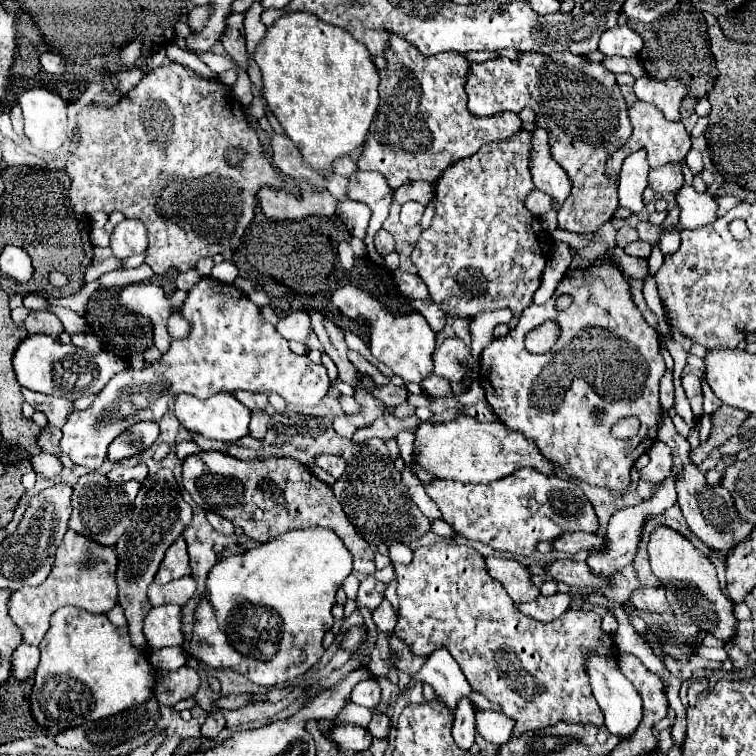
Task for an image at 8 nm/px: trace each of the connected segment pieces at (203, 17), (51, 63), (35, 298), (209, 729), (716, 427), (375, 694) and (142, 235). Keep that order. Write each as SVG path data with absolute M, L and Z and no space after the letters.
M196 7L192 13L190 13L190 19L188 19L188 25L194 29L194 33L202 31L204 29L204 23L208 21L210 17L210 11L206 7Z
M44 53L44 55L40 55L40 65L42 65L44 71L48 71L48 73L52 73L52 75L62 75L62 73L64 73L64 63L62 63L60 57L54 55L54 53Z
M34 293L28 294L23 298L23 305L32 310L46 310L49 306L44 298Z
M216 709L214 713L208 715L206 723L202 725L202 737L216 737L224 727L226 727L226 719L224 719L222 711Z
M722 405L722 407L712 415L712 435L710 435L710 439L708 439L704 445L700 445L700 453L696 453L696 451L690 453L692 461L694 461L696 465L700 465L700 463L708 457L708 453L710 453L712 449L724 445L724 443L738 431L738 427L742 425L742 421L744 421L746 417L748 417L748 413L744 413L744 411L740 411L740 409L732 409L732 407L728 407L728 405Z
M374 679L360 681L352 691L352 703L356 705L378 705L380 702L380 685Z
M124 219L116 229L112 231L110 247L114 251L116 259L126 259L136 253L144 253L148 247L146 227L138 219Z

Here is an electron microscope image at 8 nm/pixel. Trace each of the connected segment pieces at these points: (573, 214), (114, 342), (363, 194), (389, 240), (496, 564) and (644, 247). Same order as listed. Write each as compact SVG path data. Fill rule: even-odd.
M570 51L550 55L522 53L516 61L500 57L494 61L474 63L468 73L466 93L468 109L476 117L490 117L500 111L520 113L524 107L536 111L538 127L548 131L552 157L560 167L564 167L574 183L572 195L558 211L560 229L594 233L594 229L600 229L602 223L612 219L618 185L604 177L604 165L606 157L622 147L632 133L628 107L616 85L614 73L604 69L600 63L572 55ZM502 83L512 83L512 87L502 89ZM568 109L576 109L576 117L580 117L580 133L564 129L564 121L572 121L572 117L568 117ZM572 141L580 141L580 145L572 145Z
M100 287L88 301L86 311L86 323L94 331L94 335L100 339L102 347L106 351L112 351L114 355L122 359L130 359L136 353L142 353L152 343L152 327L148 321L142 321L140 317L130 315L126 309L118 305L118 289L116 287Z
M358 171L356 177L350 179L348 197L352 201L362 201L372 209L372 219L368 227L368 237L364 239L366 245L372 245L372 233L376 233L384 219L388 217L388 209L392 205L392 189L388 189L388 179L382 173L362 173Z
M380 229L376 235L374 235L374 247L380 255L386 255L390 251L394 251L394 237L386 231L386 229Z
M492 555L486 557L486 565L488 565L488 573L494 579L502 581L504 589L516 603L528 603L538 597L538 587L532 585L528 569L518 561Z
M634 241L632 245L626 245L624 251L626 251L628 255L648 259L648 257L650 257L650 251L652 251L652 245L650 245L650 243L644 243L644 241Z

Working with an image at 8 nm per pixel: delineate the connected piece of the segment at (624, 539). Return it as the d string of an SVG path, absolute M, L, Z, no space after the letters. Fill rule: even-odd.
M670 473L664 481L664 485L658 489L658 493L636 505L636 507L626 507L626 509L620 509L616 511L612 517L610 517L610 523L608 523L608 529L604 533L604 549L592 549L592 553L588 553L588 567L592 569L592 573L596 575L604 575L604 577L614 577L616 573L620 573L624 567L628 567L636 555L636 547L638 547L638 539L640 539L640 529L642 529L642 523L646 517L652 517L652 515L658 515L658 513L664 513L668 507L672 507L676 503L676 491L674 491L674 473Z

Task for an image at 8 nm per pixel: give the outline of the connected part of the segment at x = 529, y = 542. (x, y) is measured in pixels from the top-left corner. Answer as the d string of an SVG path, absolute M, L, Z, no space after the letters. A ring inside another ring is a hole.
M530 467L486 485L434 479L426 487L426 493L438 505L442 519L458 535L514 555L532 555L538 541L556 539L566 531L594 533L598 527L596 513L576 483L554 475L542 475Z

